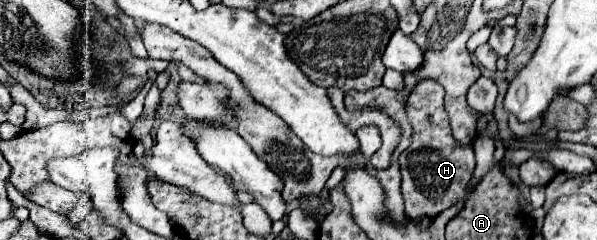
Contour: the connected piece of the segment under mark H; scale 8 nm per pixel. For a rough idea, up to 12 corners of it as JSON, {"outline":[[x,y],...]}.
{"outline":[[444,88],[406,100],[400,154],[406,214],[436,216],[470,182],[474,148],[456,144]]}

